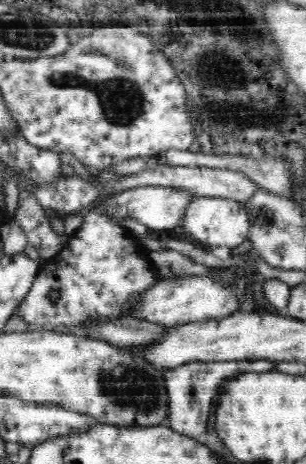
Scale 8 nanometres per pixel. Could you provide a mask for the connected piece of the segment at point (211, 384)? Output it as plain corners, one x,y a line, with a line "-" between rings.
267,359
234,360
223,362
189,361
175,368
164,369
163,375
169,397
169,428
187,435
201,443
205,443
207,424
211,416
213,398
221,391
221,387
229,380
244,372
271,372
275,370
277,361

